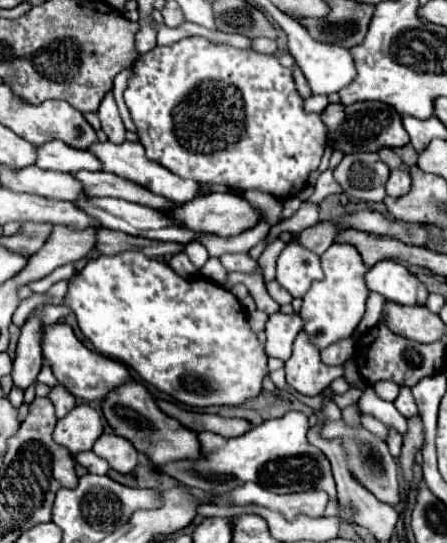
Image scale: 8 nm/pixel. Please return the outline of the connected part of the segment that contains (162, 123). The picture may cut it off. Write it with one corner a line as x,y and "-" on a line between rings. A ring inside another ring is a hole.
187,37
187,39
181,39
169,47
155,47
147,55
143,55
135,65
135,75
131,77
131,83
125,89
125,103
131,111
133,123
137,125
137,135
147,151
147,157
151,161
157,161
159,165
167,167
175,175
179,175
183,179
193,179
203,185
217,183
217,185
225,185
229,189
241,189
241,191
255,189
255,191
269,193
277,199
291,199
309,185
309,175
313,171
317,171
323,151
325,151
325,143
327,143
327,127
323,125
321,115
305,111
305,107
303,107
305,99
299,95
299,91
295,87
291,69
283,67
275,55
261,55
251,49
237,49
227,43
211,43
205,37

